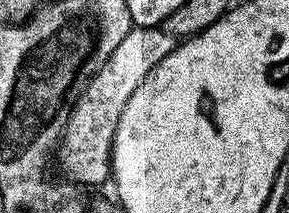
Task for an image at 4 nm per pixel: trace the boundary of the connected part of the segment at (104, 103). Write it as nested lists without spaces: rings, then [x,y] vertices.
[[[134,27],[127,35],[123,35],[123,43],[111,51],[111,59],[99,67],[97,74],[91,78],[87,88],[81,92],[81,97],[75,104],[71,115],[65,124],[65,131],[61,134],[59,148],[56,150],[56,160],[61,160],[61,165],[66,169],[68,180],[78,186],[101,185],[110,180],[111,162],[113,160],[113,140],[115,139],[115,127],[119,127],[119,117],[123,115],[123,107],[127,107],[127,101],[131,95],[135,95],[135,87],[143,83],[143,79],[171,51],[179,44],[178,38],[172,37],[161,27]]]

